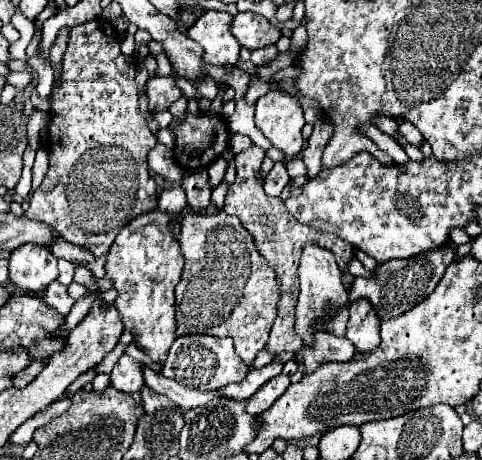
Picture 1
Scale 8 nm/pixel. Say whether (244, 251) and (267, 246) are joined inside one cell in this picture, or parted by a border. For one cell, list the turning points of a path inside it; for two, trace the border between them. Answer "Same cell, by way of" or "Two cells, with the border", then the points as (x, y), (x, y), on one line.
Two cells, with the border (242, 224), (252, 235), (259, 255), (262, 255), (263, 259), (267, 260), (270, 268), (273, 268), (275, 273)

